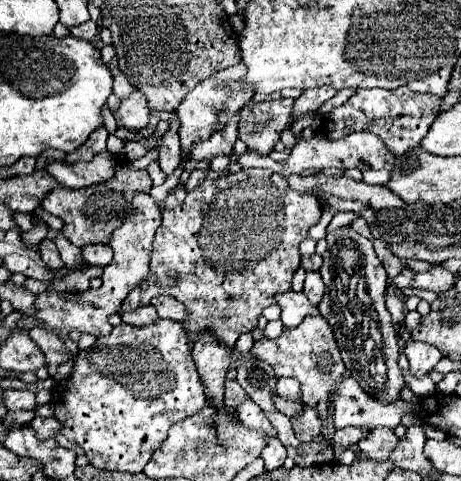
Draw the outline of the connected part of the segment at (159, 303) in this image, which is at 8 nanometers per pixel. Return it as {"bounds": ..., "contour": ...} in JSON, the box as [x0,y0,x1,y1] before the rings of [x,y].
{"bounds":[151,296,189,322],"contour":[[[157,296],[151,302],[157,308],[157,314],[161,318],[169,318],[175,322],[185,322],[189,318],[189,312],[185,310],[185,306],[181,306],[181,302],[177,302],[175,298],[169,296]]]}

